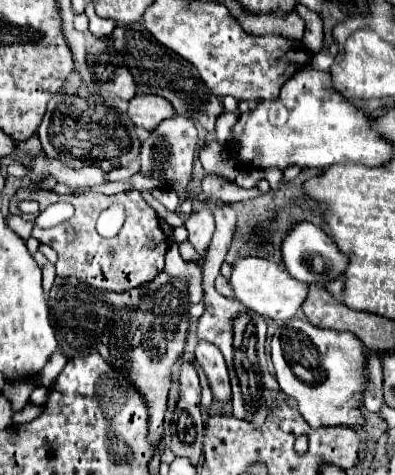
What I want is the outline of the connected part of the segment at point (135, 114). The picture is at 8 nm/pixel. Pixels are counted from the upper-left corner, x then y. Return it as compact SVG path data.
M136 95L128 107L130 121L148 131L156 129L156 125L160 125L160 121L164 121L172 115L174 115L172 103L160 95Z

